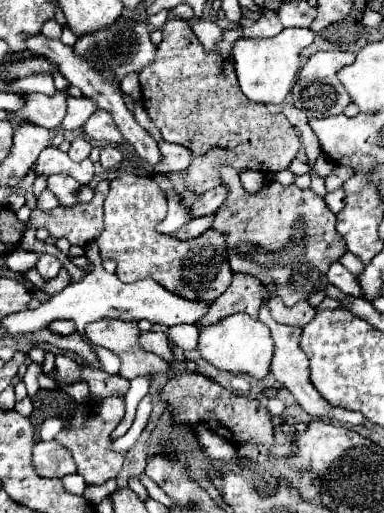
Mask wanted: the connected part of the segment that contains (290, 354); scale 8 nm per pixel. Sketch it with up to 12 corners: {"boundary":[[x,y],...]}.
{"boundary":[[262,305],[258,319],[276,343],[274,379],[314,417],[344,425],[364,415],[332,407],[310,381],[300,329],[280,325]]}

